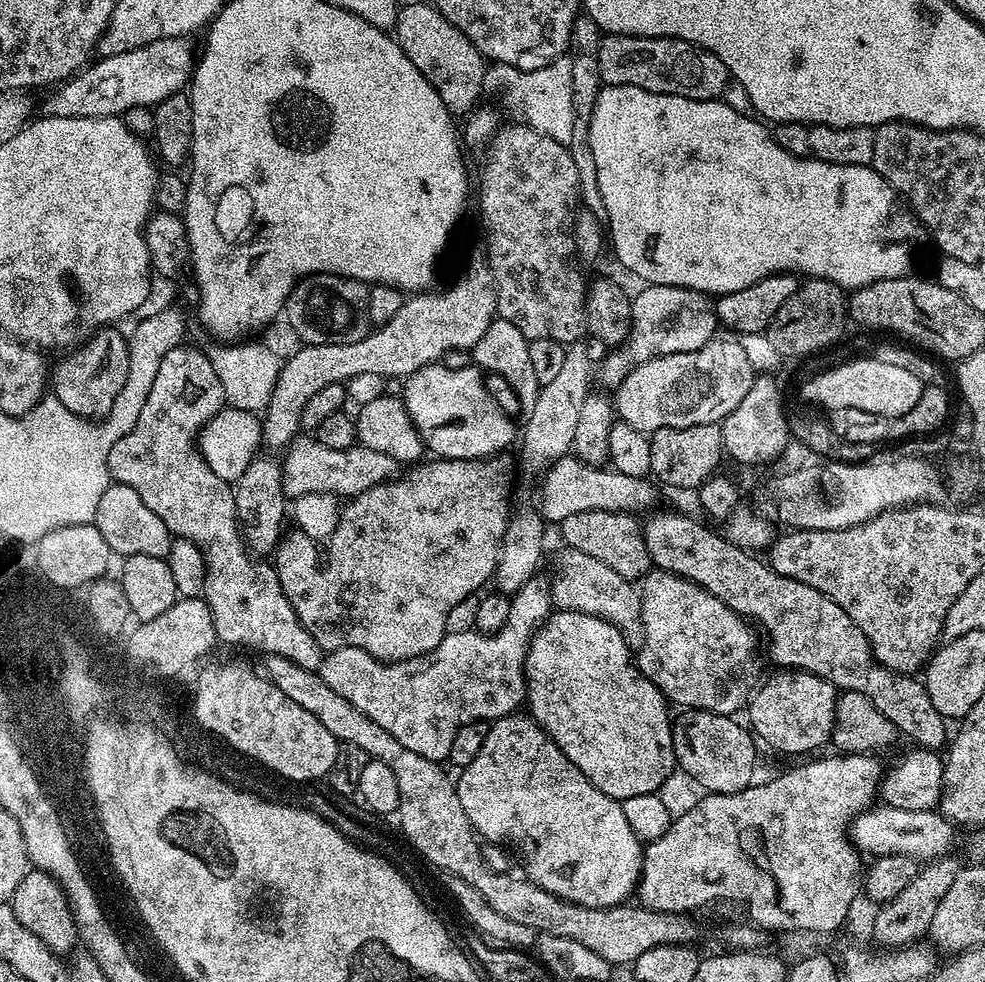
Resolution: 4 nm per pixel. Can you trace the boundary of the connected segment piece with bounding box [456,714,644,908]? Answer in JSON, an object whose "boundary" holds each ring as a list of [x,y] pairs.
{"boundary":[[[516,714],[511,718],[495,721],[494,726],[489,727],[488,737],[486,742],[482,742],[482,750],[478,752],[478,758],[474,758],[474,762],[470,762],[470,766],[466,766],[462,770],[461,776],[464,777],[459,777],[456,780],[458,802],[462,802],[462,810],[466,810],[466,818],[470,818],[473,833],[477,837],[484,835],[492,844],[509,844],[510,847],[517,848],[528,859],[527,879],[532,880],[542,890],[546,890],[558,898],[591,908],[613,908],[615,904],[625,903],[629,899],[628,895],[631,892],[633,895],[637,891],[640,871],[644,865],[644,848],[642,841],[631,829],[630,824],[626,822],[621,801],[602,794],[602,790],[598,790],[598,786],[591,784],[586,778],[586,774],[582,774],[582,770],[578,770],[578,766],[574,766],[574,762],[570,762],[570,758],[566,758],[566,754],[562,754],[562,750],[558,750],[558,746],[532,719],[531,715],[520,715]]]}

